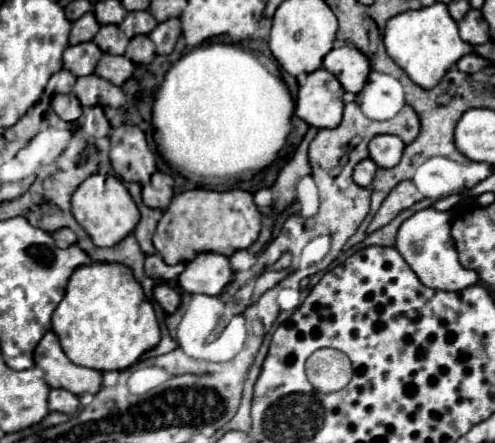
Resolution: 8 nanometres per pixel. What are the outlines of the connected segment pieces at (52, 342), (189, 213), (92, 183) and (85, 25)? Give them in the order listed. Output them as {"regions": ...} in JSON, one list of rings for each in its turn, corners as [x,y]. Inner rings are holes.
{"regions":[[[[47,332],[35,348],[35,366],[45,374],[45,382],[51,388],[69,390],[75,396],[97,394],[103,386],[103,374],[93,368],[73,364],[53,332]]],[[[233,188],[225,192],[217,190],[187,190],[171,200],[171,206],[163,212],[153,244],[167,264],[189,262],[201,252],[215,252],[231,256],[237,250],[249,248],[261,230],[261,212],[253,202],[253,196],[245,190]]],[[[93,174],[89,176],[73,194],[71,198],[71,212],[75,220],[83,226],[83,230],[91,236],[95,246],[115,246],[119,240],[123,240],[127,234],[133,232],[135,224],[139,222],[139,210],[123,186],[123,182],[115,176],[101,176]]],[[[87,12],[79,20],[73,22],[69,44],[79,44],[79,42],[93,40],[93,36],[95,36],[97,30],[99,30],[99,22],[95,20],[95,14],[93,12]]]]}

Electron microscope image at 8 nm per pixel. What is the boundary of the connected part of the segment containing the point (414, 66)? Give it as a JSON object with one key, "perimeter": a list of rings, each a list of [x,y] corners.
{"perimeter":[[[439,2],[421,10],[393,16],[387,22],[383,42],[387,54],[395,60],[395,64],[399,64],[407,72],[407,76],[411,76],[411,80],[415,80],[415,84],[419,84],[421,88],[433,88],[461,56],[473,52],[471,44],[461,40],[457,24],[449,16],[447,4]]]}

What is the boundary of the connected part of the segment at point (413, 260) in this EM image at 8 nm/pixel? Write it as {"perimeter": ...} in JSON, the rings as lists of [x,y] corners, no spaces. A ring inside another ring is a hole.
{"perimeter":[[[435,208],[421,210],[413,214],[409,220],[405,220],[397,232],[397,244],[395,248],[405,258],[405,262],[411,266],[411,270],[417,274],[417,278],[437,290],[463,290],[467,286],[473,286],[479,282],[479,276],[475,270],[463,268],[459,264],[459,256],[455,250],[455,242],[451,240],[451,212],[437,212]]]}

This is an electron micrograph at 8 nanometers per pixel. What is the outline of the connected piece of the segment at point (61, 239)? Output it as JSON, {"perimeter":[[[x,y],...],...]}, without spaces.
{"perimeter":[[[61,228],[61,230],[53,232],[53,240],[55,240],[55,244],[59,248],[69,248],[71,244],[75,244],[77,238],[75,238],[75,234],[69,228]]]}

